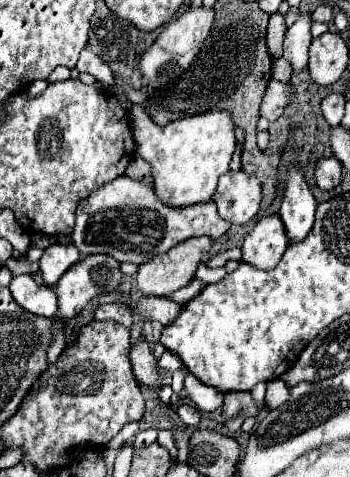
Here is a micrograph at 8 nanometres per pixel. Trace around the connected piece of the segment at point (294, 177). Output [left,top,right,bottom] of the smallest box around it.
[280,165,316,243]

